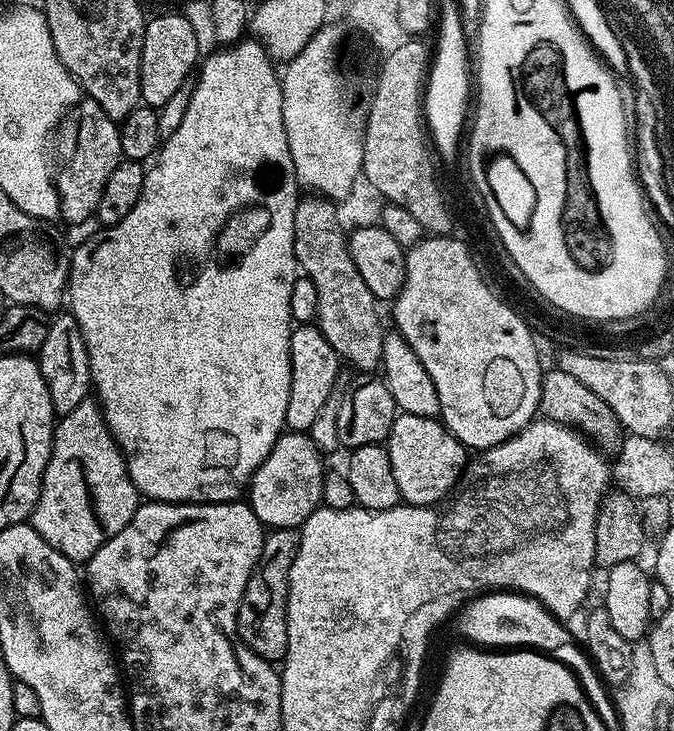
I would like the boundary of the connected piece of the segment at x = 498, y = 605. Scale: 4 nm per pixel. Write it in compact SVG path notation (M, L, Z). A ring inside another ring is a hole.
M507 591L483 593L470 600L461 609L459 620L460 630L469 639L467 641L482 648L527 648L546 654L554 654L556 650L562 649L572 640L563 621L552 615L535 597L525 596L524 593L509 593Z

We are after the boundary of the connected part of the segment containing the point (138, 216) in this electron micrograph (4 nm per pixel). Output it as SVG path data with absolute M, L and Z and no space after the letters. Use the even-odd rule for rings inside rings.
M245 38L216 51L220 52L203 57L198 68L200 81L191 85L190 106L178 130L161 143L155 157L156 165L145 171L142 194L138 194L134 210L130 210L122 222L101 227L97 236L77 246L76 253L70 256L66 289L67 303L72 303L70 314L78 322L86 342L95 399L104 412L112 437L124 451L124 460L128 463L128 473L136 491L149 501L161 500L171 504L230 504L239 501L245 495L252 475L258 466L262 466L285 431L286 406L290 402L290 338L294 327L290 294L298 275L294 254L294 210L302 189L296 178L294 158L290 158L286 126L282 126L282 76L264 45L255 39Z

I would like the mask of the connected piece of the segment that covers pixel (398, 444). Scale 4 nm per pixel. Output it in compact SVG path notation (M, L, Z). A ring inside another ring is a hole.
M400 412L388 435L386 447L390 454L390 470L394 470L394 482L398 482L401 501L417 506L435 506L441 503L456 487L470 460L469 449L460 440L456 440L452 431L434 416Z

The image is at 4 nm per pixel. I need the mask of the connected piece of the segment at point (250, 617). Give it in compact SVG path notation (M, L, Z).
M273 528L264 537L260 563L250 574L238 610L240 640L264 660L283 661L288 649L288 575L294 566L300 534L295 528Z

